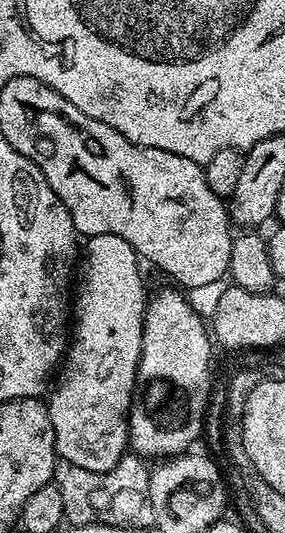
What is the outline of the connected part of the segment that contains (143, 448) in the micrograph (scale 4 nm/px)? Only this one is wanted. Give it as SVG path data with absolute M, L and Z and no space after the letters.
M170 289L160 294L152 293L147 311L143 313L137 379L141 393L134 399L127 416L130 449L144 460L166 460L188 453L203 430L203 413L207 410L207 397L211 394L213 342L208 327L188 302L188 295L178 289Z

